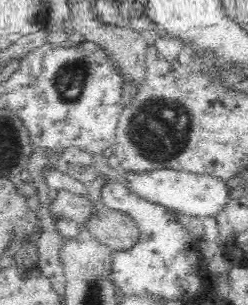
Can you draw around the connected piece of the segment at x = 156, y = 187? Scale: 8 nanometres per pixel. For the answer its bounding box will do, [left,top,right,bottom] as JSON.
[120,169,230,218]

